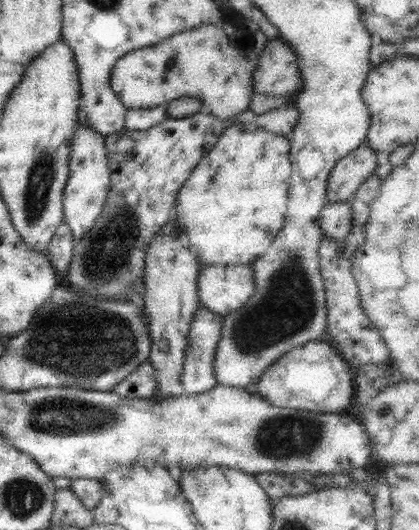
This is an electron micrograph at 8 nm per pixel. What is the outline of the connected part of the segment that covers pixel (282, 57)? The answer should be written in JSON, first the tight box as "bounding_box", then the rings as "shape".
{"bounding_box":[253,40,302,95],"shape":[[[269,40],[253,72],[255,93],[295,95],[302,88],[297,54],[285,40]]]}

